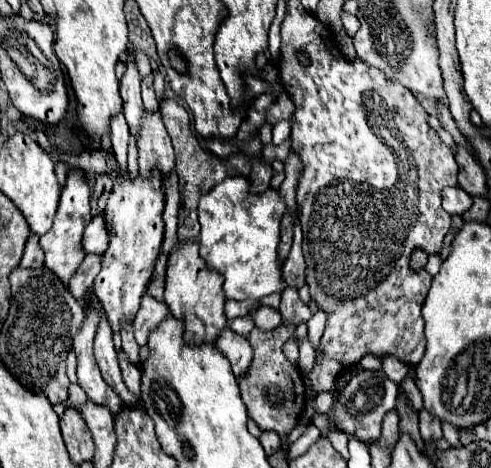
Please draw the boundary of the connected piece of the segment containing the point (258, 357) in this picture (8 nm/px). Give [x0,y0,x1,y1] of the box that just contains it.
[239,324,305,446]

